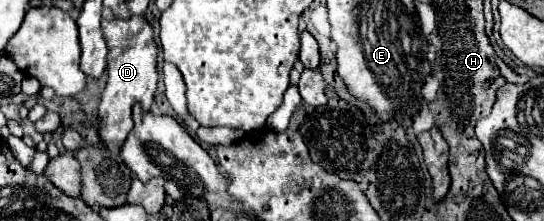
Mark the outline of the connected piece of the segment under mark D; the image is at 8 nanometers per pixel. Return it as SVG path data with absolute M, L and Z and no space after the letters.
M131 17L131 19L113 19L103 21L103 35L109 47L107 53L107 85L101 93L99 103L99 137L105 147L115 145L121 149L127 133L133 127L131 109L135 103L141 103L145 111L149 111L153 103L153 93L157 89L157 45L153 41L151 25L145 17Z

